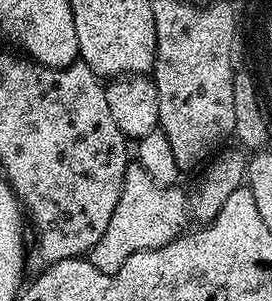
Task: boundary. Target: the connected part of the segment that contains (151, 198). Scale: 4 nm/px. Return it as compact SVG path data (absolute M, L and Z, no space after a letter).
M131 163L123 175L123 191L119 191L119 203L115 203L115 211L111 214L111 223L107 223L107 231L103 231L103 239L95 243L95 247L87 255L87 260L99 271L117 273L139 251L158 249L171 243L176 237L186 232L185 225L191 221L187 193L177 189L176 184L160 185L143 171L143 167Z

